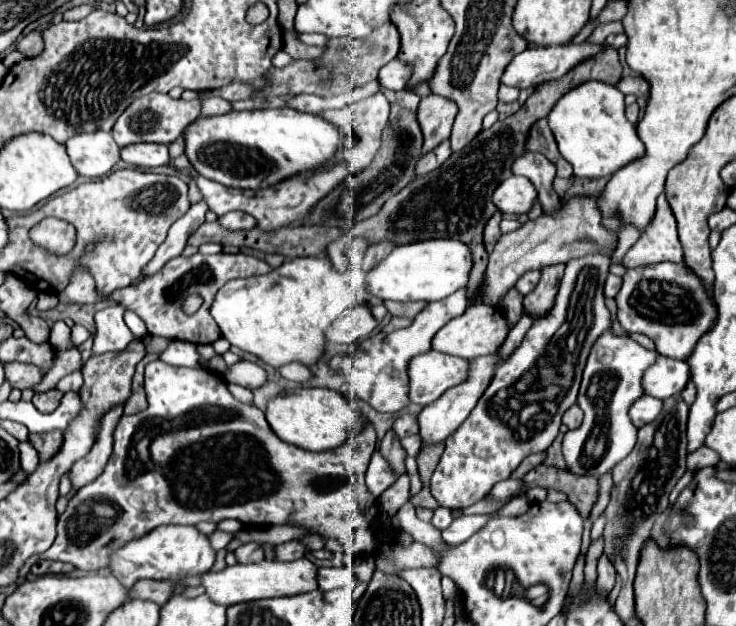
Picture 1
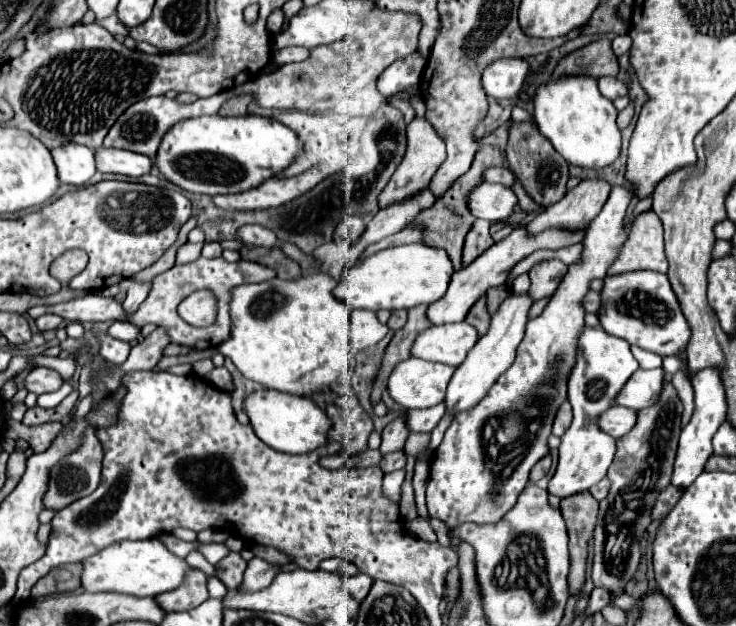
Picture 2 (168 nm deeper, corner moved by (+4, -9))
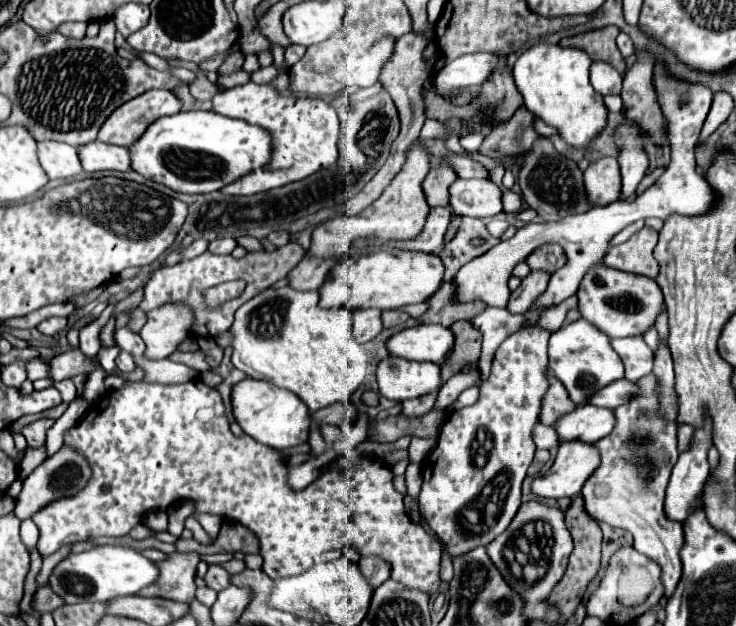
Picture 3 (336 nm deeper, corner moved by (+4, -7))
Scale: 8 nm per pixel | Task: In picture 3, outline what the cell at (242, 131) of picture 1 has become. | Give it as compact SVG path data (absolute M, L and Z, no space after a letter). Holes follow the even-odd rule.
M181 111L171 117L157 119L145 131L145 135L129 147L131 151L131 167L143 177L163 183L179 193L213 193L223 189L225 185L249 175L255 169L265 167L273 157L273 137L263 127L251 125L241 119L223 117L215 111Z

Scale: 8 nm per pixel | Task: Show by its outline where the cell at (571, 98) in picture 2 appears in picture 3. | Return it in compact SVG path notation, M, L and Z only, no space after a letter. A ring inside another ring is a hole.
M539 43L525 51L513 67L513 79L519 93L523 95L525 107L535 117L555 127L561 141L575 149L591 145L595 137L607 127L609 109L589 81L589 67L591 59L585 51L547 43Z

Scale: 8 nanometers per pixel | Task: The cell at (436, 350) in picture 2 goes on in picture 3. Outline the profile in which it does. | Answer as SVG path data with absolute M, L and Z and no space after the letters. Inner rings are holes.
M415 325L395 333L387 341L391 355L415 361L433 361L443 365L453 351L455 335L443 325Z

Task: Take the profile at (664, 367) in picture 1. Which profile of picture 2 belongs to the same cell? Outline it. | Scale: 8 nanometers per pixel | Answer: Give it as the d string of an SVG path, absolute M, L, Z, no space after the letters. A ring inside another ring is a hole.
M637 369L633 373L633 377L629 377L629 381L623 385L623 389L619 391L619 395L615 397L615 405L621 407L629 407L629 409L645 409L649 405L653 405L653 401L661 395L661 385L663 385L663 369L651 369L651 371L643 371Z

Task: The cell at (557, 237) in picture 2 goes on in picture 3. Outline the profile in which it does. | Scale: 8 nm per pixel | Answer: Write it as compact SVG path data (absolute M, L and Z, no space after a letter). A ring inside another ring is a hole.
M661 67L655 71L655 87L659 93L659 103L663 109L663 115L669 123L669 141L671 141L671 163L665 169L665 173L639 197L633 201L615 201L605 207L593 207L591 211L579 213L579 215L567 215L561 221L555 223L527 223L523 225L511 239L497 243L491 247L487 253L481 257L475 257L473 261L465 263L451 279L455 287L455 301L459 303L469 303L469 301L485 301L491 307L505 307L509 301L509 287L507 281L511 277L511 271L517 263L525 261L531 251L545 243L557 243L565 249L567 266L551 275L547 289L540 295L531 309L549 307L553 303L561 303L567 297L577 293L577 287L587 273L587 269L595 263L599 263L609 247L609 241L615 233L619 233L623 227L627 227L633 221L647 219L647 217L659 217L667 219L671 213L679 215L703 215L711 209L715 203L715 195L711 187L705 183L703 175L697 175L695 171L695 157L693 157L693 147L699 139L701 125L709 113L711 107L711 91L703 85L687 85L687 83L677 83L671 81Z

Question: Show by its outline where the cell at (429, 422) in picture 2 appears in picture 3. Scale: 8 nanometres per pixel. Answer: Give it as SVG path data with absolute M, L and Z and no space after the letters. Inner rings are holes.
M457 373L457 375L449 377L443 383L443 387L439 389L439 395L437 395L437 401L435 401L433 409L435 411L447 409L459 397L461 391L465 391L471 385L477 385L477 381L479 381L479 375L477 373L467 373L467 375L465 373Z

